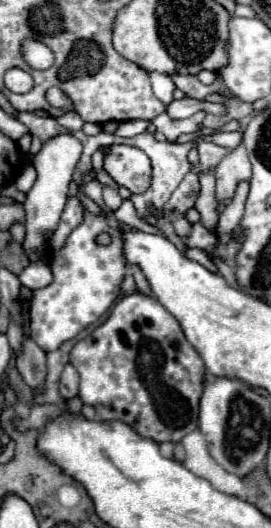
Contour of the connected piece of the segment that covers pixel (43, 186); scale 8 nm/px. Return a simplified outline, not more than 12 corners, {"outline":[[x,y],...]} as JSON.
{"outline":[[70,133],[32,155],[38,171],[22,207],[30,261],[46,255],[82,153]]}

